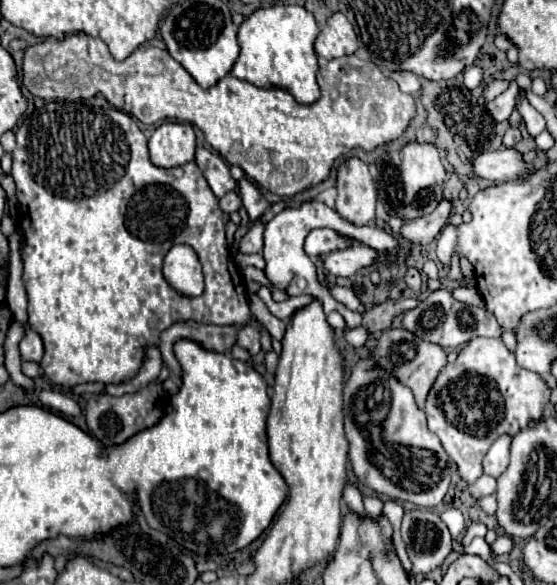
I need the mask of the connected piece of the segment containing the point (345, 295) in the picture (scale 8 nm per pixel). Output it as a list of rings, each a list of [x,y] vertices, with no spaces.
[[[331,286],[331,296],[333,296],[335,300],[343,302],[343,304],[345,304],[349,310],[353,310],[353,312],[363,312],[363,310],[365,310],[363,304],[357,300],[357,296],[355,296],[351,290],[343,288],[343,286]]]

